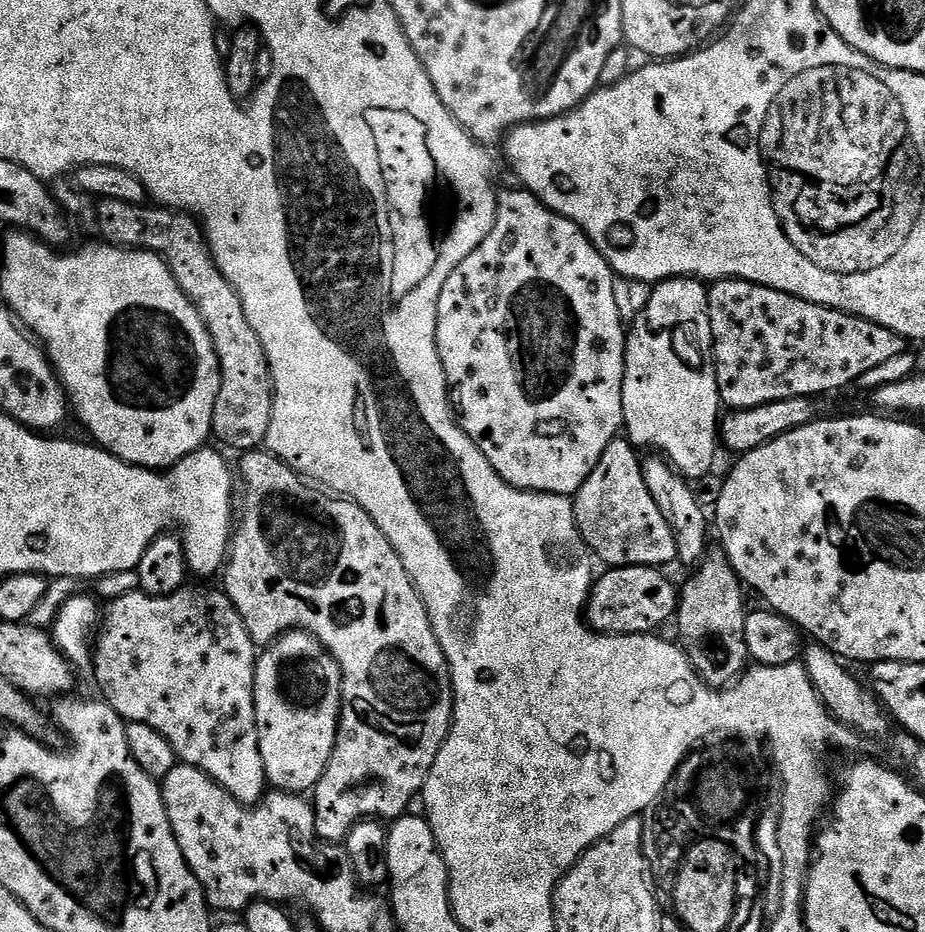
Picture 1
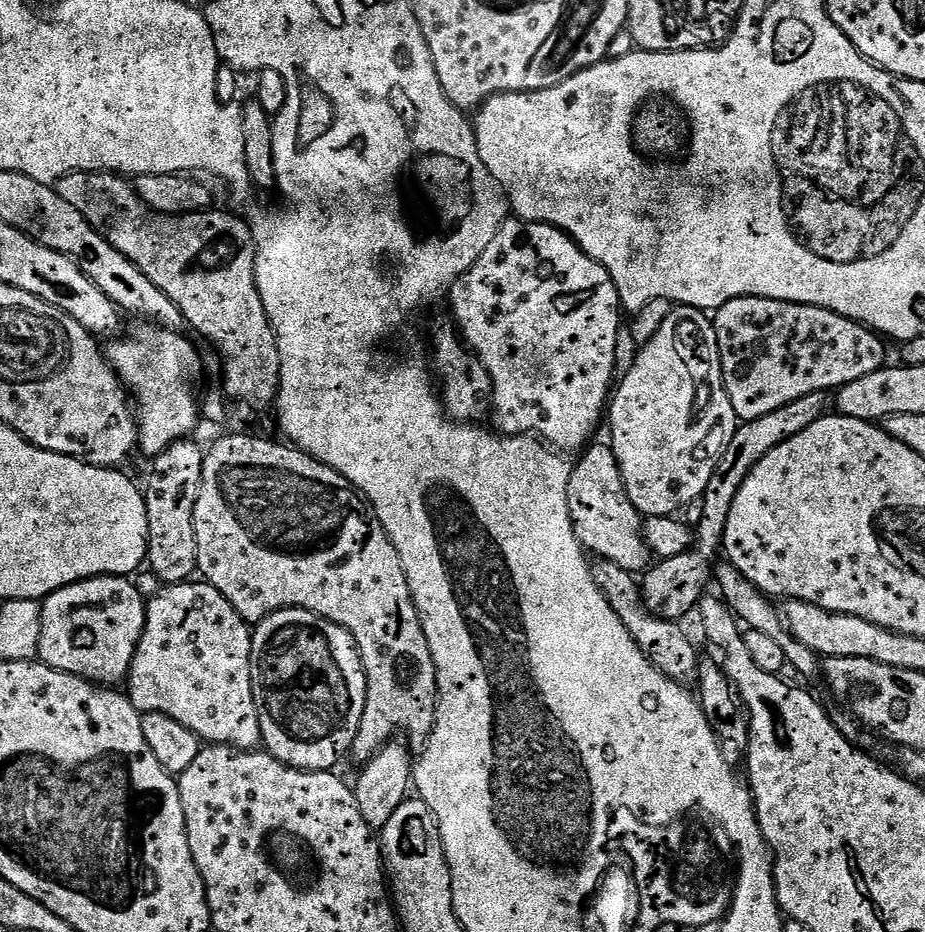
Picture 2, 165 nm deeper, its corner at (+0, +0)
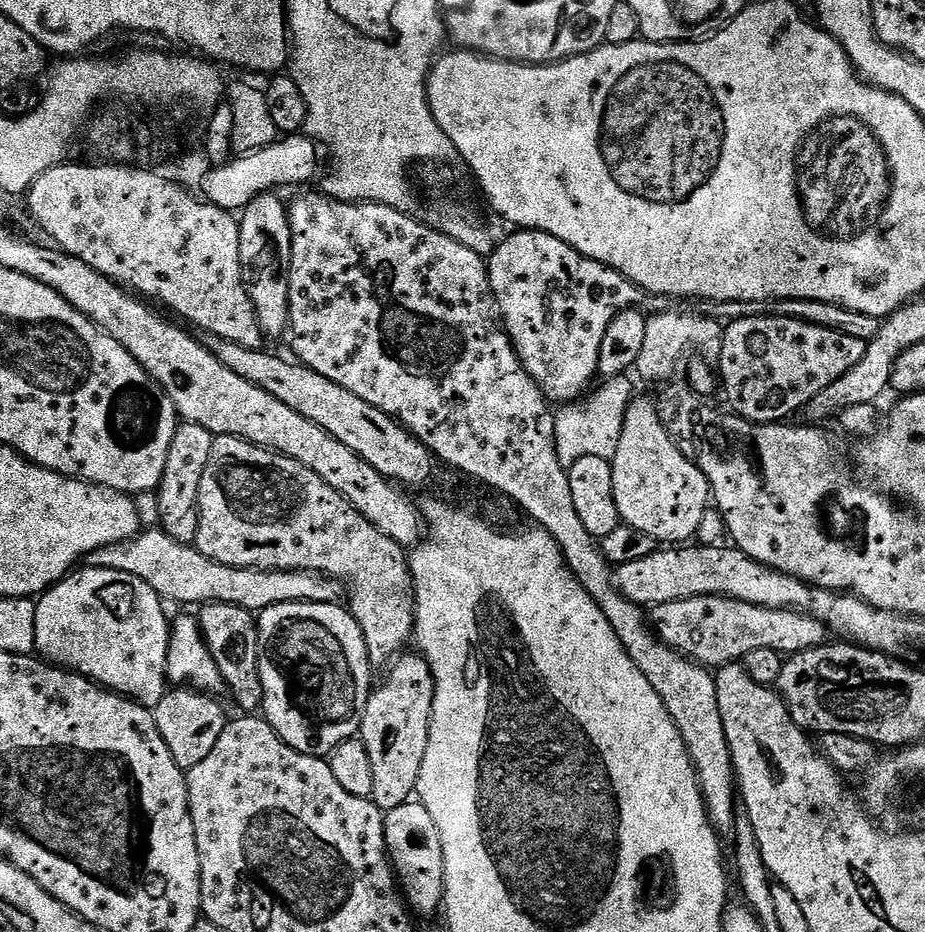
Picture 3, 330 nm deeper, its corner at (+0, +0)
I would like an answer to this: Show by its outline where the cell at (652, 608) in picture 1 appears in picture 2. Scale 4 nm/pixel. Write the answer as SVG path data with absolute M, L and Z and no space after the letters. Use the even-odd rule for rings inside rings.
M815 392L814 394L806 394L806 398L798 398L798 402L790 402L786 406L781 406L779 410L774 410L770 414L762 414L762 418L743 421L737 427L734 438L730 438L730 446L726 446L726 450L722 450L722 458L718 458L718 466L714 466L714 474L710 474L710 482L706 482L706 490L699 501L700 532L698 528L698 539L695 541L694 550L678 554L678 558L666 558L653 563L643 573L642 597L644 606L650 614L663 620L680 622L683 621L683 616L691 608L693 611L699 605L700 597L705 595L707 589L704 587L710 584L714 576L714 559L712 560L712 556L717 555L719 557L724 547L724 535L726 534L726 522L730 518L730 506L734 502L734 498L738 498L738 490L742 486L742 482L746 482L750 470L754 470L754 466L758 466L758 462L762 462L762 458L766 454L770 454L770 450L774 450L774 446L794 438L794 434L802 434L802 430L806 430L806 426L814 426L814 422L818 422L823 416L829 415L829 412L829 393Z

